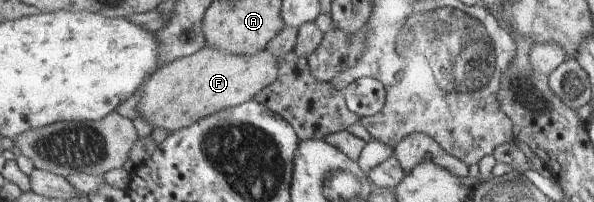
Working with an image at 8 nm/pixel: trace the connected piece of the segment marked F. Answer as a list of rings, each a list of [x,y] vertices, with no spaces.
[[[205,46],[197,53],[176,59],[174,62],[157,69],[141,89],[142,100],[137,109],[153,127],[166,129],[173,133],[178,129],[196,124],[207,116],[227,108],[255,100],[265,88],[275,83],[280,77],[280,59],[268,47],[252,56],[232,54],[221,48]]]

